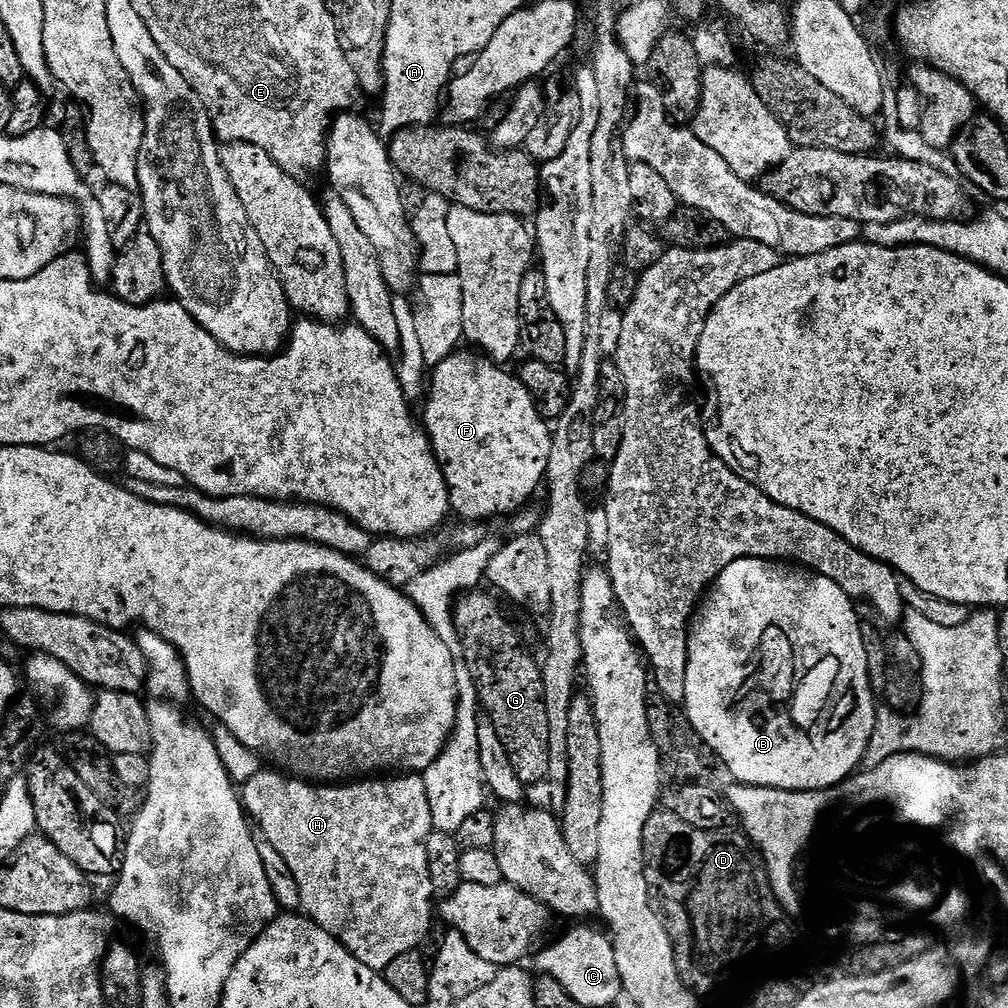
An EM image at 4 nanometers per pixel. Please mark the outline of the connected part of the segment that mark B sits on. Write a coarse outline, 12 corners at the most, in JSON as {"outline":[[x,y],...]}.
{"outline":[[743,556],[683,709],[733,781],[835,786],[878,702],[829,576]]}

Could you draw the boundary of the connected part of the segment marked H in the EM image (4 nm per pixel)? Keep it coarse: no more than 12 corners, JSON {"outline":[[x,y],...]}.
{"outline":[[261,770],[300,908],[379,973],[434,916],[425,777]]}

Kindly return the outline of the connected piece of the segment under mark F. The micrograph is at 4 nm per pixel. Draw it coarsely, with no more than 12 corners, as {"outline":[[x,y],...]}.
{"outline":[[475,351],[431,369],[422,424],[451,511],[512,514],[553,429]]}

